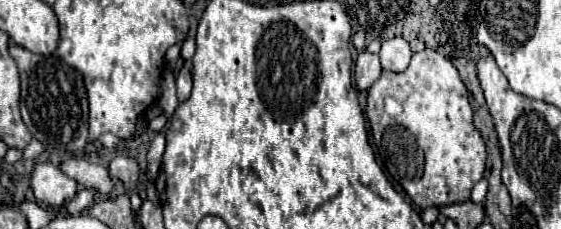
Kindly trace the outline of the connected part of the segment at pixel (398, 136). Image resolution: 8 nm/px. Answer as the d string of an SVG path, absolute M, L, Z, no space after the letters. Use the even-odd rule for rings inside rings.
M425 49L413 53L413 59L403 73L383 71L379 81L373 83L371 89L367 91L365 113L385 169L405 189L409 199L419 209L463 203L471 197L473 185L483 177L487 153L485 153L485 141L473 125L473 111L467 87L463 85L459 71L451 59L447 59L435 49Z

